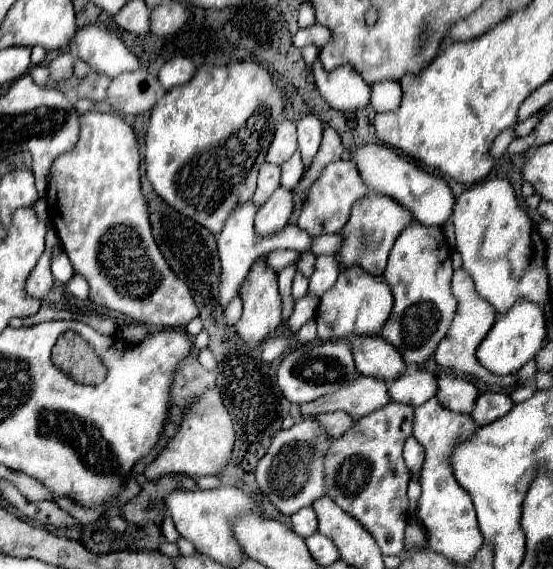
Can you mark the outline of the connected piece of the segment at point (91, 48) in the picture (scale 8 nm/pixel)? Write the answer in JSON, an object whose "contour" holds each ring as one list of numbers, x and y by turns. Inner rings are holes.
{"contour":[[98,26,76,28,72,44,80,60,88,62,94,72,102,72,110,78,140,68,140,60,110,30]]}

